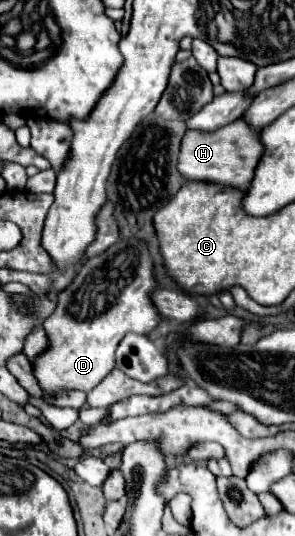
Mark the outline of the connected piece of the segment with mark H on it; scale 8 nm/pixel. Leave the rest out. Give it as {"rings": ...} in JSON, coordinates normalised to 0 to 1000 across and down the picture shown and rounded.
{"rings":[[[820,220],[719,243],[719,246],[671,246],[637,243],[617,261],[603,317],[637,336],[678,336],[678,340],[739,340],[759,347],[800,347],[814,354],[834,354],[861,332],[861,317],[895,287],[895,272],[881,265],[881,246],[854,239]]]}

